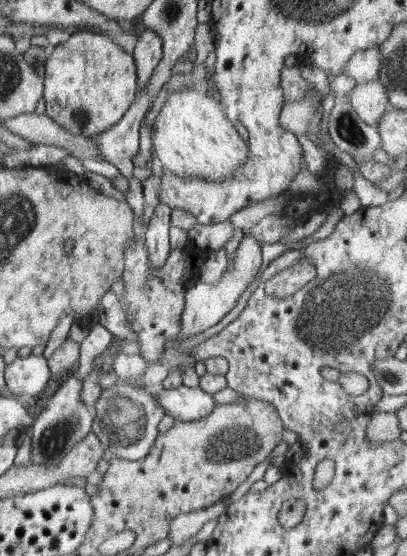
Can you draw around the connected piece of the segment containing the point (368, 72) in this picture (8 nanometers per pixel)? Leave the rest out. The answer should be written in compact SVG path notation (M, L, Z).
M372 47L362 52L357 52L348 61L342 74L352 77L358 83L366 83L371 80L379 80L383 56L378 47Z

